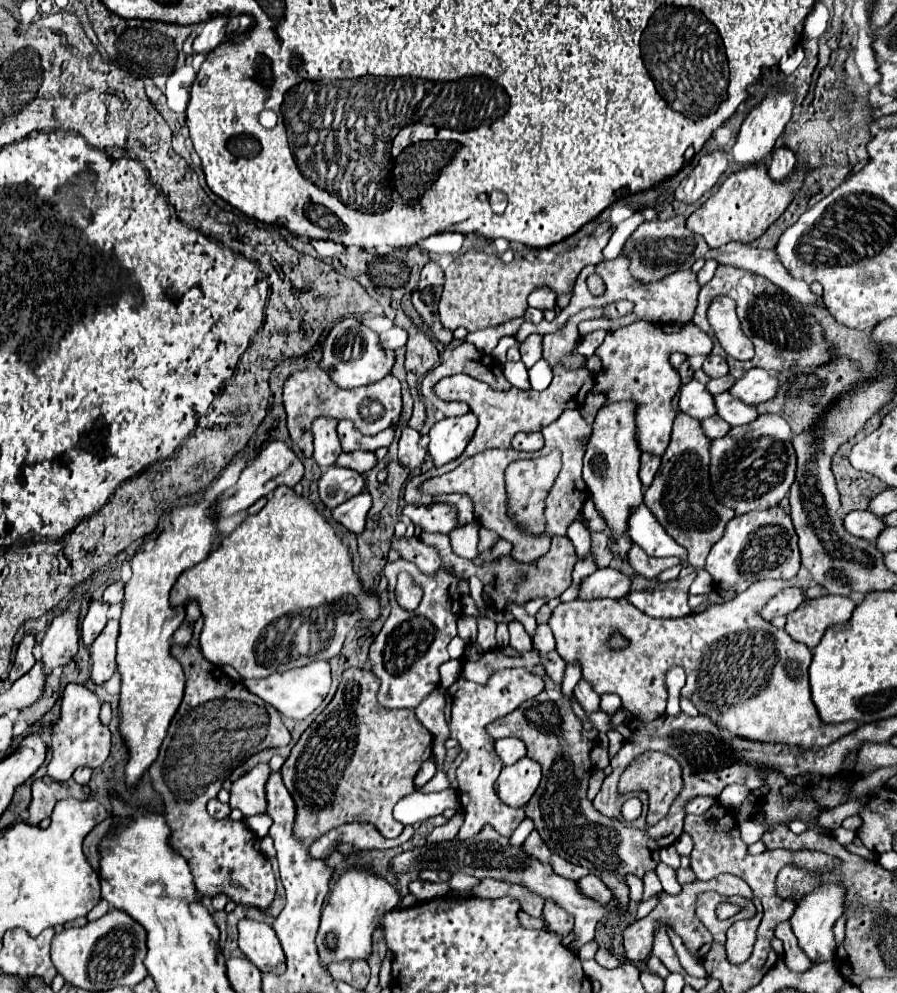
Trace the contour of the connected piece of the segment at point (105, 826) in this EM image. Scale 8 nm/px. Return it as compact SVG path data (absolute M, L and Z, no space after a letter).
M107 817L103 823L99 823L87 837L85 837L85 843L83 843L83 853L85 853L85 857L87 857L87 861L93 865L93 869L97 871L99 867L99 851L97 851L97 843L109 833L109 829L113 827L113 823L115 823L117 819L113 819L113 817Z

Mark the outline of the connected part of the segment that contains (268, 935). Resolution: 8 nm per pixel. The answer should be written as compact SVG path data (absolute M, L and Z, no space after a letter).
M243 917L239 921L239 949L261 971L275 975L285 971L285 955L271 925Z

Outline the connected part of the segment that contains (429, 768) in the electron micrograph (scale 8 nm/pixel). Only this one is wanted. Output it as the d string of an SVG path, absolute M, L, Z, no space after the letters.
M431 759L427 765L423 765L423 767L419 769L417 777L415 777L415 787L417 787L417 789L423 787L423 785L435 775L435 769L437 769L437 767L435 767L435 761L433 761L433 759Z

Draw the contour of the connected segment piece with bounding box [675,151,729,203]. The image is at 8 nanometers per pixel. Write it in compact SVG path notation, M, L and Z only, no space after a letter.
M713 151L699 159L699 163L693 167L693 171L681 181L681 185L675 191L675 197L683 203L695 203L705 191L709 191L717 179L727 169L729 159L725 151Z

